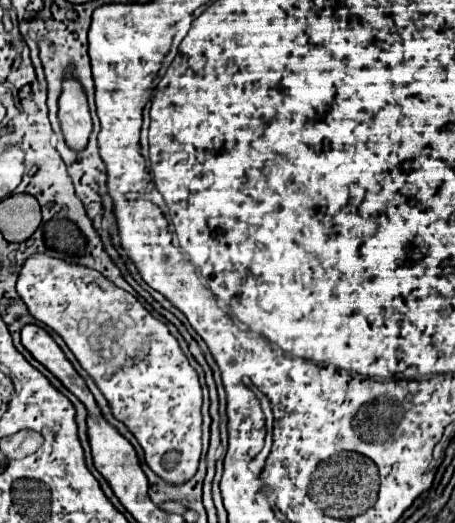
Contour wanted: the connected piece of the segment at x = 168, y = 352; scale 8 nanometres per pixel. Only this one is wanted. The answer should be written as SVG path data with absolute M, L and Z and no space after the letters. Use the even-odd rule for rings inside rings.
M34 253L24 261L18 273L16 291L20 299L26 303L30 315L36 321L46 323L66 341L74 357L80 361L82 369L94 379L102 395L108 399L114 417L122 421L142 445L146 453L146 463L150 463L150 469L158 477L162 477L166 483L181 484L192 479L198 469L198 459L202 449L202 441L200 441L202 389L198 383L198 373L190 367L186 355L182 353L178 341L170 335L168 327L156 317L152 317L134 295L116 287L100 271L80 263L72 263L62 257L52 257L46 253ZM90 339L96 343L96 347L90 345Z

